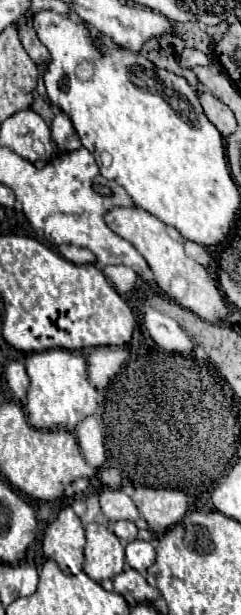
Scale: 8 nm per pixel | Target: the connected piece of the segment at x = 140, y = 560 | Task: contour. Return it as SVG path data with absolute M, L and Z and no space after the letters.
M134 540L134 542L126 544L126 562L134 570L146 574L150 564L154 564L154 560L156 560L156 550L154 550L154 546L150 542Z

